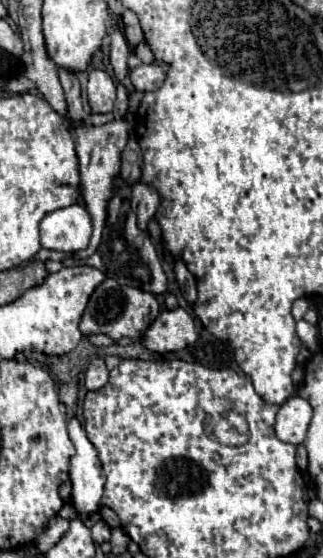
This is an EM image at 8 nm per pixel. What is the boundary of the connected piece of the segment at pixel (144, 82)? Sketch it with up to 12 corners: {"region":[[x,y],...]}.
{"region":[[158,63],[130,71],[136,91],[154,91],[166,79]]}

